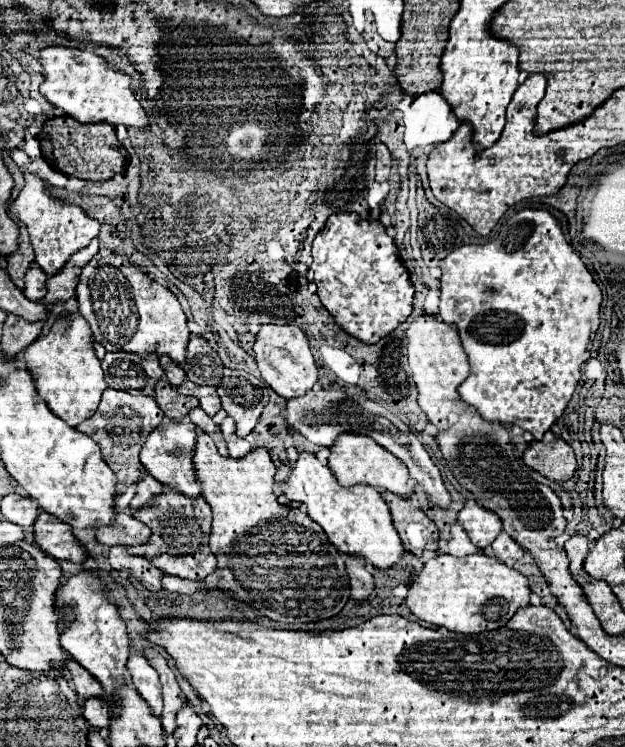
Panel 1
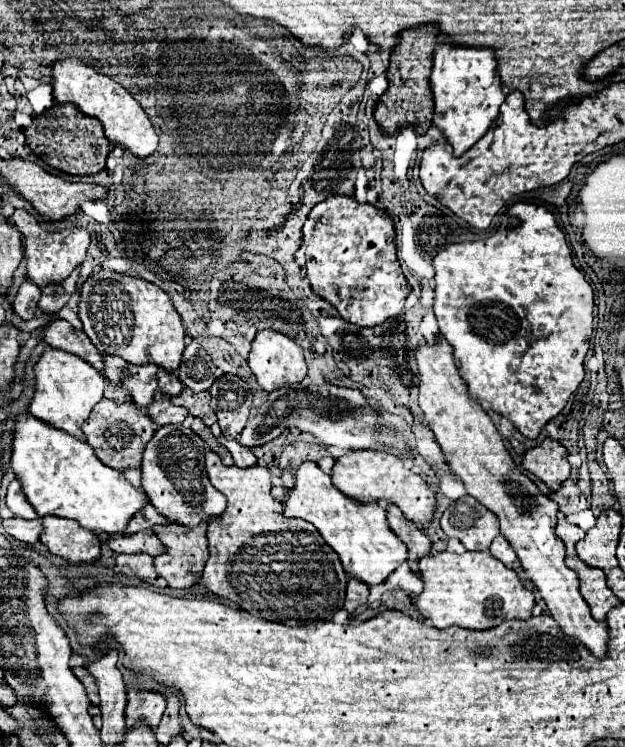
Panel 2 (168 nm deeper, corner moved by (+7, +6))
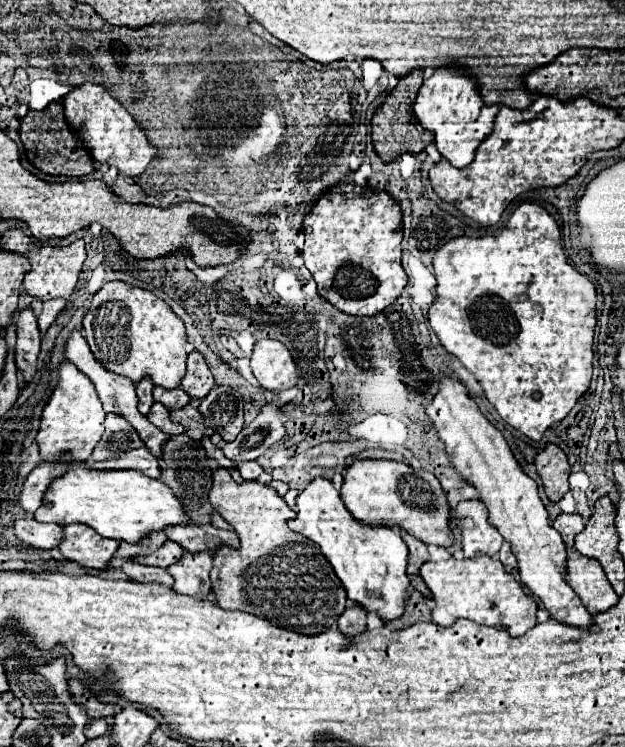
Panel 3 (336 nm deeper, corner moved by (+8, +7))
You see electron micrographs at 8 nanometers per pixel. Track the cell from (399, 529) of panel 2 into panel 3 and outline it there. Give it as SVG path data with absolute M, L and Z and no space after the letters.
M400 531L400 537L404 539L404 543L408 545L408 577L410 577L410 581L412 581L412 585L414 585L414 589L416 591L420 591L424 597L432 597L430 595L430 589L424 585L424 581L422 581L422 577L420 577L420 567L430 559L430 553L428 553L428 549L426 549L426 545L422 543L422 541L418 541L416 537L412 537L412 535L406 535L404 531Z

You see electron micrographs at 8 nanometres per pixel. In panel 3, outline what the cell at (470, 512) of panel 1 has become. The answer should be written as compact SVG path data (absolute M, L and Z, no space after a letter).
M462 501L456 507L454 517L458 519L458 527L462 533L464 557L494 557L500 551L504 539L498 529L488 523L488 509L482 501Z

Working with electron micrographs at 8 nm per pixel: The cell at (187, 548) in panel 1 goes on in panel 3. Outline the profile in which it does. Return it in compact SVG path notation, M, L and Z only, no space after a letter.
M184 553L184 557L168 567L168 573L174 577L174 591L190 595L196 599L206 599L210 593L210 553Z

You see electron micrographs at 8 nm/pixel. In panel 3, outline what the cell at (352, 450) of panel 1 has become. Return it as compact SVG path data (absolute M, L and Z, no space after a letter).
M358 459L346 469L340 495L346 509L360 523L396 525L416 539L422 539L426 545L450 547L454 543L454 533L450 529L450 505L440 481L430 471L414 471L410 465L384 459Z

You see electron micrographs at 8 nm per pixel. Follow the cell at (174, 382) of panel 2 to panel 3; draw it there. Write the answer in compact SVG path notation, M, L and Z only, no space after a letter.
M154 387L154 401L158 403L164 403L168 407L168 411L174 411L174 409L180 409L184 407L186 403L190 403L190 397L186 395L184 389L176 387L176 389L162 389L162 387Z

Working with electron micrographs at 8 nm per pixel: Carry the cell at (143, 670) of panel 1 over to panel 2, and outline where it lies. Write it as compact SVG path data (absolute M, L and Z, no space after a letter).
M129 688L127 694L127 728L133 726L137 720L145 720L151 728L155 728L165 712L165 696L153 690L139 690Z

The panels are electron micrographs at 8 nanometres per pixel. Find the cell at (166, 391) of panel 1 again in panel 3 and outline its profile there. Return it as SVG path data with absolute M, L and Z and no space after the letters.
M154 403L154 405L152 405L152 409L150 409L150 413L148 413L148 419L150 419L150 423L154 423L160 431L164 431L164 433L168 433L168 435L180 435L180 433L184 433L182 425L172 423L168 409L166 409L164 405L160 405L160 403Z

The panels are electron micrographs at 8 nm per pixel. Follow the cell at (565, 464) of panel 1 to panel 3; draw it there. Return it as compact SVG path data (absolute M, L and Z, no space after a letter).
M548 445L544 451L536 455L536 471L544 483L546 497L558 503L568 493L568 475L570 465L564 451L558 445Z

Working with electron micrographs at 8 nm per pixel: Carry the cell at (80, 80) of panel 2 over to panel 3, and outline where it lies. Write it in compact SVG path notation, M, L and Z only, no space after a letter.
M84 83L64 97L64 115L68 125L78 133L78 139L90 151L90 157L98 163L116 167L126 177L138 177L144 173L156 149L146 139L144 131L136 125L132 115L100 85Z

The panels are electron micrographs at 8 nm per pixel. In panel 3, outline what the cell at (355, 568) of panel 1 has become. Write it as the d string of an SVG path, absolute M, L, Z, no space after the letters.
M350 605L338 619L338 629L346 637L354 637L366 631L366 613L358 605Z

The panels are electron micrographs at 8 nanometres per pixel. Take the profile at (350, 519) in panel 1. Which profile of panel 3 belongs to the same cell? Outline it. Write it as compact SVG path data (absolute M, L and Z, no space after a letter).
M314 479L302 495L296 499L296 519L288 527L314 541L322 555L330 561L334 573L342 581L342 587L350 601L364 607L368 613L376 613L382 621L402 617L410 579L406 575L408 547L400 533L390 527L370 527L356 521L344 507L340 493L326 479Z

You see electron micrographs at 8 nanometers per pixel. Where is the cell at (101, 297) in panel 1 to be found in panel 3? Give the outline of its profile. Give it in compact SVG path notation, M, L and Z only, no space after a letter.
M110 281L106 283L92 299L90 311L84 317L84 337L90 345L90 351L94 359L108 371L128 377L130 381L138 383L144 377L150 377L154 385L160 385L164 389L176 389L182 381L182 375L186 375L186 329L180 317L154 293L126 285L122 281Z

